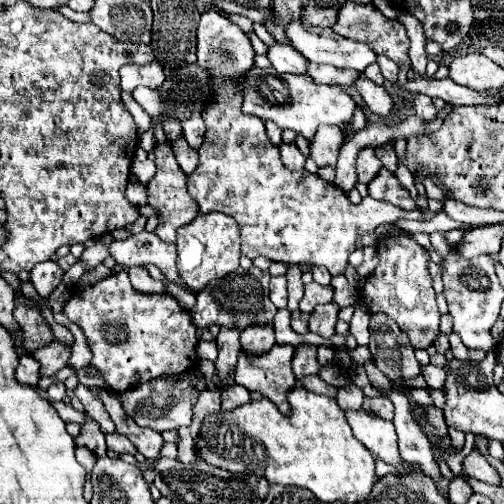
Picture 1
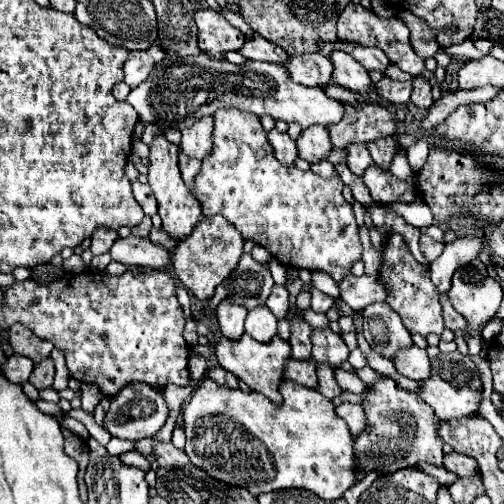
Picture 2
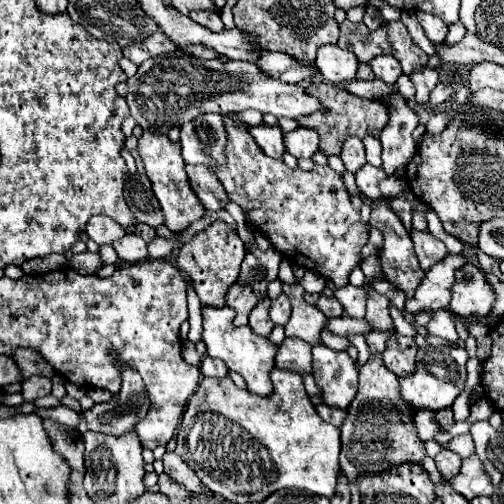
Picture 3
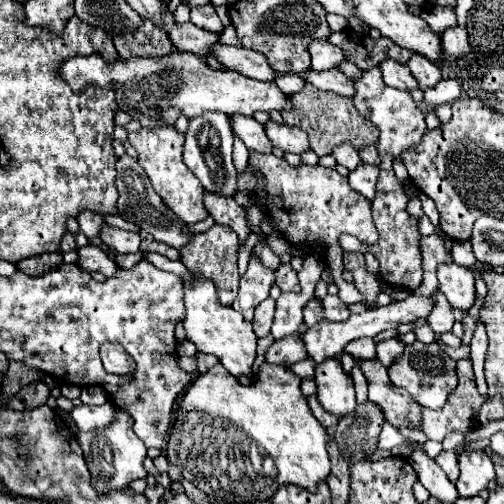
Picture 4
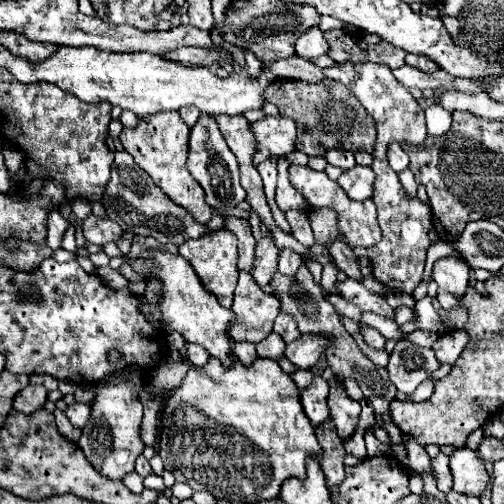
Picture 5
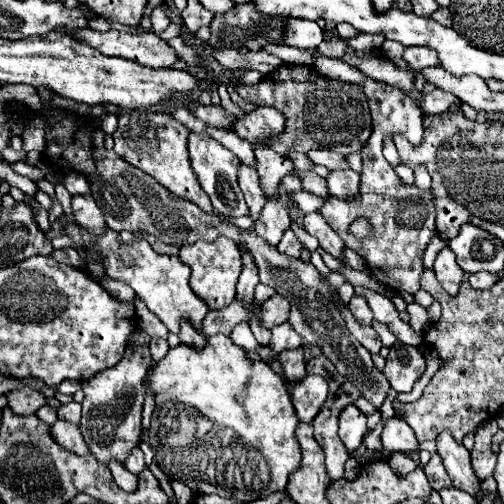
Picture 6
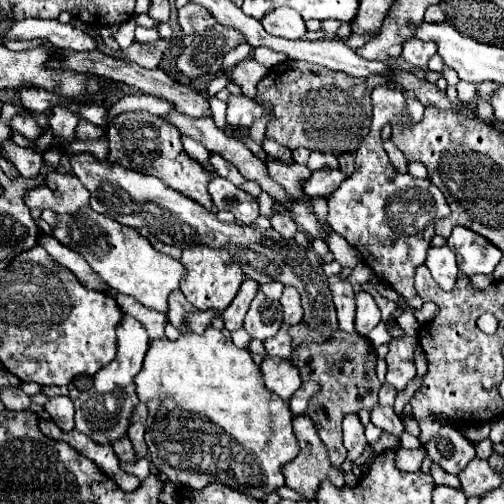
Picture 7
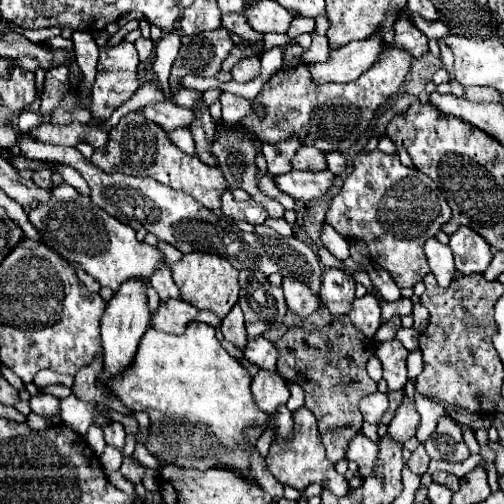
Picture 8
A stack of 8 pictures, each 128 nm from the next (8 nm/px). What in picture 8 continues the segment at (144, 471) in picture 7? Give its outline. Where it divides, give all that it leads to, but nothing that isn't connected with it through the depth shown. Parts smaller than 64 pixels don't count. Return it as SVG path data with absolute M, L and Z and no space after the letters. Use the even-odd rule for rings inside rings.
M108 446L104 448L104 452L100 454L100 464L104 466L106 474L112 474L116 470L120 470L120 464L122 464L122 452L114 446Z

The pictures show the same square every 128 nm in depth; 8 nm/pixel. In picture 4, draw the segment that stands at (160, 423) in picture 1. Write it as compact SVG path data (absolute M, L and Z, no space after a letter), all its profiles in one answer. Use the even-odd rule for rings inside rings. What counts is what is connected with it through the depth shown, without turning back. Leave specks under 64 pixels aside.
M102 344L100 346L100 358L104 362L104 368L114 374L130 374L134 370L134 360L124 352L120 344ZM104 404L104 406L74 406L70 416L74 418L76 426L80 430L100 430L104 426L108 426L114 420L114 406L112 404Z

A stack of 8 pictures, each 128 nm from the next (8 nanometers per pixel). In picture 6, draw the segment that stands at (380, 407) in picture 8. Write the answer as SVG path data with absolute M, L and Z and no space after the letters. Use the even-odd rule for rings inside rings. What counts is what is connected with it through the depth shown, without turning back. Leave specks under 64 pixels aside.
M390 418L384 422L382 430L382 452L392 454L402 450L418 452L418 440L414 436L414 430L402 418Z

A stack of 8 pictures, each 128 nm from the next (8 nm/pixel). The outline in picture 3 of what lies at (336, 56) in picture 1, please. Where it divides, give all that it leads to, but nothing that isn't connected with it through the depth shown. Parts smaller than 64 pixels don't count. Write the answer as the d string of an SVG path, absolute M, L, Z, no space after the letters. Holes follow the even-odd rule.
M376 56L376 60L370 62L374 74L378 80L384 80L386 84L396 84L398 76L402 74L402 68L400 68L400 62L394 58L394 56Z

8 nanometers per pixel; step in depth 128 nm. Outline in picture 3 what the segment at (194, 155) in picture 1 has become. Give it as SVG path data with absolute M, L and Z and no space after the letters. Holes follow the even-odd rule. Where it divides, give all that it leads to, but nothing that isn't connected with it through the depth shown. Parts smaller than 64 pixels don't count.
M186 166L188 178L190 178L190 186L194 190L194 194L200 198L202 206L208 212L216 212L216 210L224 210L228 200L228 194L224 192L224 186L220 184L220 180L210 172L210 168L204 166Z

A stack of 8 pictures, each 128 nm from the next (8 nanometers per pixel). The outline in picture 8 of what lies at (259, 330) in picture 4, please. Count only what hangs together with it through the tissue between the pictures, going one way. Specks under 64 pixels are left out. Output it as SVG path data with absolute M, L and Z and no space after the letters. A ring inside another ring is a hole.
M284 278L282 280L282 288L284 288L284 296L286 296L286 304L292 312L300 314L300 316L308 316L314 310L320 308L322 300L316 296L316 292L312 292L312 288L308 288L304 282L294 280L294 278ZM164 300L160 302L156 316L152 316L150 326L168 334L182 334L184 326L194 320L196 308L184 300Z

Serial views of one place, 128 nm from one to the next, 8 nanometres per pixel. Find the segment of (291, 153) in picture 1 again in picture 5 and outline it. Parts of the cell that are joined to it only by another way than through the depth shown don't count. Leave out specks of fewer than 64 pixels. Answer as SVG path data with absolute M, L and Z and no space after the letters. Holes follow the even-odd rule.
M216 116L216 124L228 142L230 150L236 154L240 168L246 166L246 170L252 170L252 156L256 152L254 134L248 128L248 122L244 116Z

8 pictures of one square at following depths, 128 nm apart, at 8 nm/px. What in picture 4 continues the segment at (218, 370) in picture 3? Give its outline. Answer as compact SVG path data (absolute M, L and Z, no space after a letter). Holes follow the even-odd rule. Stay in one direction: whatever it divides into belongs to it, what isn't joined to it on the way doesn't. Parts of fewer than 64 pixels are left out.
M196 352L196 362L198 362L198 372L202 374L202 372L210 370L212 366L216 366L218 358L212 356L212 354L200 354L200 352Z

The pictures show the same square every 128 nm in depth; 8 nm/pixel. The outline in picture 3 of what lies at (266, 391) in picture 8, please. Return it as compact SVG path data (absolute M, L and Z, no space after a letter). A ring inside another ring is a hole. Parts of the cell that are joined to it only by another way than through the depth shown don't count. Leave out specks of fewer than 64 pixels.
M450 254L430 272L426 272L420 288L412 298L406 300L404 308L410 314L418 312L436 312L446 308L450 302L450 286L454 282L454 272L466 264L462 254ZM342 316L342 318L330 318L324 328L332 334L338 334L338 336L354 336L354 334L368 334L372 332L372 328L368 328L368 322L362 318L362 320L356 320L356 318L350 318L350 316Z

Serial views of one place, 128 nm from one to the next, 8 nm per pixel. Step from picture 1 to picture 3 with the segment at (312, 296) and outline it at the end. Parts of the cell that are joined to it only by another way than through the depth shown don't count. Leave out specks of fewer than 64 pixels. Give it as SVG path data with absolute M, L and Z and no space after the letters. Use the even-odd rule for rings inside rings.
M320 296L320 300L318 300L318 304L316 304L316 308L326 316L326 318L340 318L342 314L344 314L344 310L342 310L342 304L334 298L334 296L330 296L330 298L326 298L326 296Z

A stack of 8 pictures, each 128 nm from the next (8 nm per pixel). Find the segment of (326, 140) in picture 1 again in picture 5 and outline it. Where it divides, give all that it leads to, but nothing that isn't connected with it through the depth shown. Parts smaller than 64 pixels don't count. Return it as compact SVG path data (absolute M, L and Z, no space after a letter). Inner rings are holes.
M264 116L258 122L250 124L256 136L256 154L254 166L272 158L284 156L294 150L296 140L296 124L286 116Z

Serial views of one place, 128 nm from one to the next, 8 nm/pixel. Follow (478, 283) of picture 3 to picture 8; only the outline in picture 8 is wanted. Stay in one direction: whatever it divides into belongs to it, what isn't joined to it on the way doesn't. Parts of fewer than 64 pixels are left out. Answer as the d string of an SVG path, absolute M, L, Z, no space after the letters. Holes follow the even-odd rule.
M436 238L426 240L424 244L424 254L428 258L428 264L432 268L432 274L436 276L440 286L448 286L454 280L456 268L454 268L454 260L452 260L452 250L444 244L440 244Z

